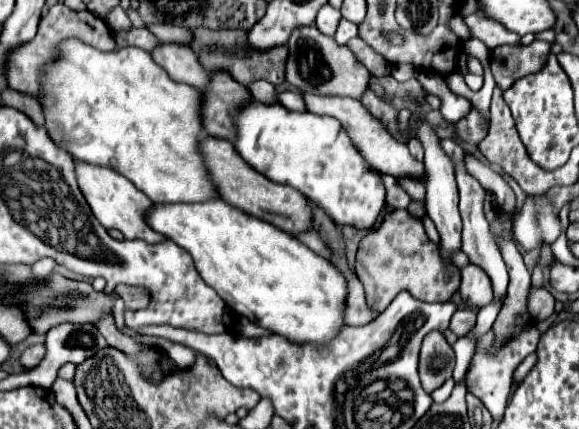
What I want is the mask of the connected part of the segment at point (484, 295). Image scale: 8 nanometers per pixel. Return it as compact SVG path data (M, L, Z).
M469 264L467 268L461 270L461 288L459 294L463 298L463 302L469 308L483 308L487 306L493 298L493 290L491 290L491 280L487 278L487 274L483 274L483 270L477 270L477 266Z

